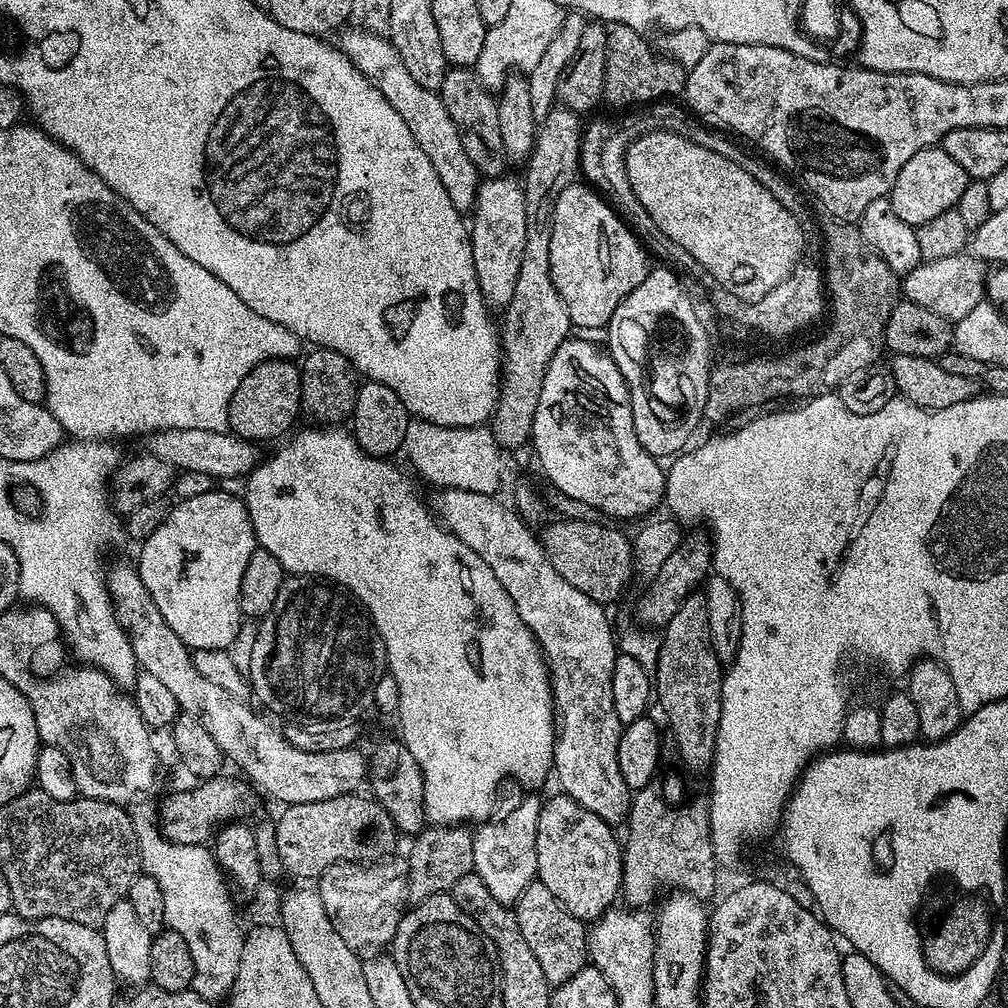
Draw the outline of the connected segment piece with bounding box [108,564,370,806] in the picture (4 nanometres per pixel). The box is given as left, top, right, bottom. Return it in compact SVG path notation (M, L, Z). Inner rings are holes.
M128 564L109 569L109 592L113 594L122 630L128 635L134 650L137 665L143 671L154 674L174 694L181 712L189 712L206 731L214 737L214 742L223 750L225 757L241 768L243 775L261 793L281 800L281 805L322 802L330 798L346 796L357 791L360 783L365 783L370 772L370 764L360 753L359 747L329 752L302 750L299 744L284 737L283 731L271 728L254 709L240 701L241 697L230 690L222 690L215 682L210 682L198 670L194 670L192 652L184 645L182 638L166 626L162 610L154 606L150 590L142 582L139 571Z

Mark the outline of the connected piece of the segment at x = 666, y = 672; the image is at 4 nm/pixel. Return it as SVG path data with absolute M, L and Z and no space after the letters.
M703 591L691 592L678 606L674 618L663 625L660 637L658 666L652 674L654 696L660 704L667 722L670 724L672 736L676 740L676 748L683 767L687 771L707 773L715 763L718 722L721 721L721 686L724 668L720 659L714 654L713 643L710 642L710 618L706 611L706 598Z

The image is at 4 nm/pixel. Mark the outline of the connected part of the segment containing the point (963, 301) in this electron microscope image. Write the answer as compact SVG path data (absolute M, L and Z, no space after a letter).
M971 254L925 260L914 270L903 273L902 296L918 306L926 306L926 310L934 310L934 314L950 322L957 322L974 306L985 303L989 271L985 261Z

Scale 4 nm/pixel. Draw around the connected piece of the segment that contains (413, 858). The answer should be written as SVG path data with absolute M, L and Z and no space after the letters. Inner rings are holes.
M428 826L415 837L406 860L408 900L420 904L439 892L451 893L454 882L474 869L474 832L468 826Z

